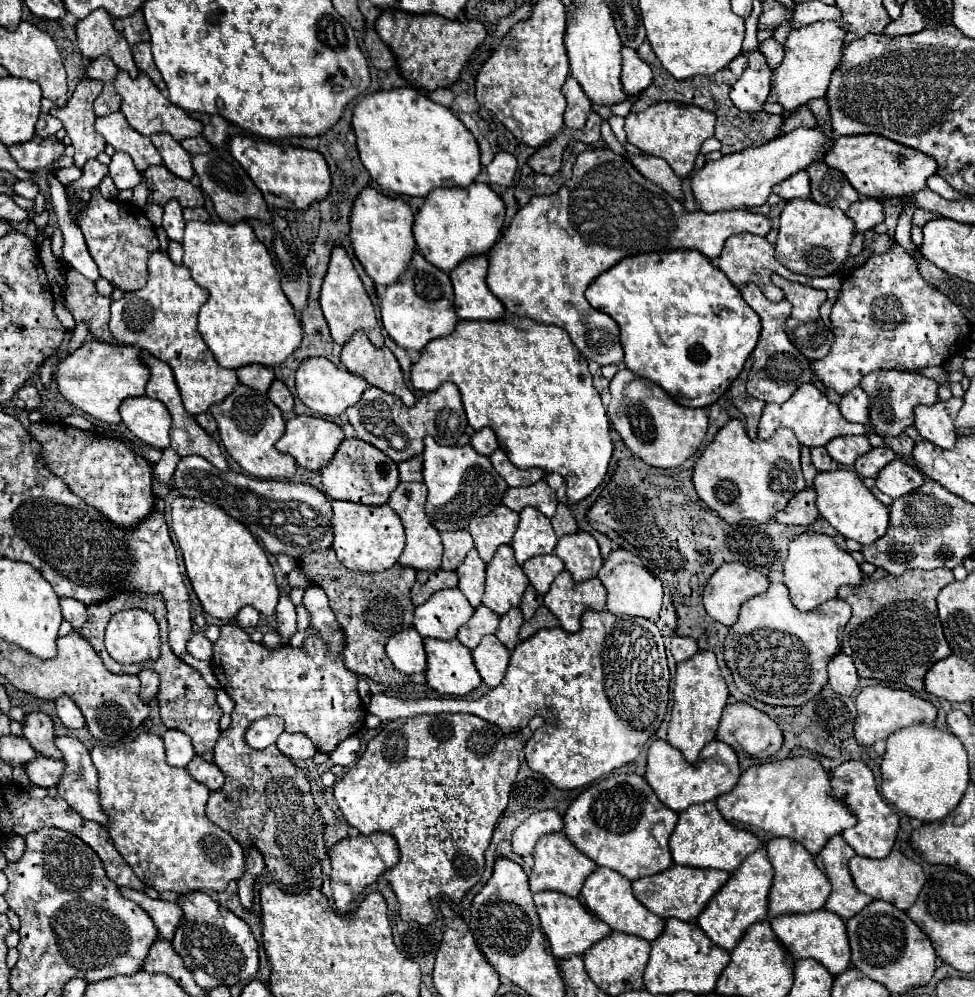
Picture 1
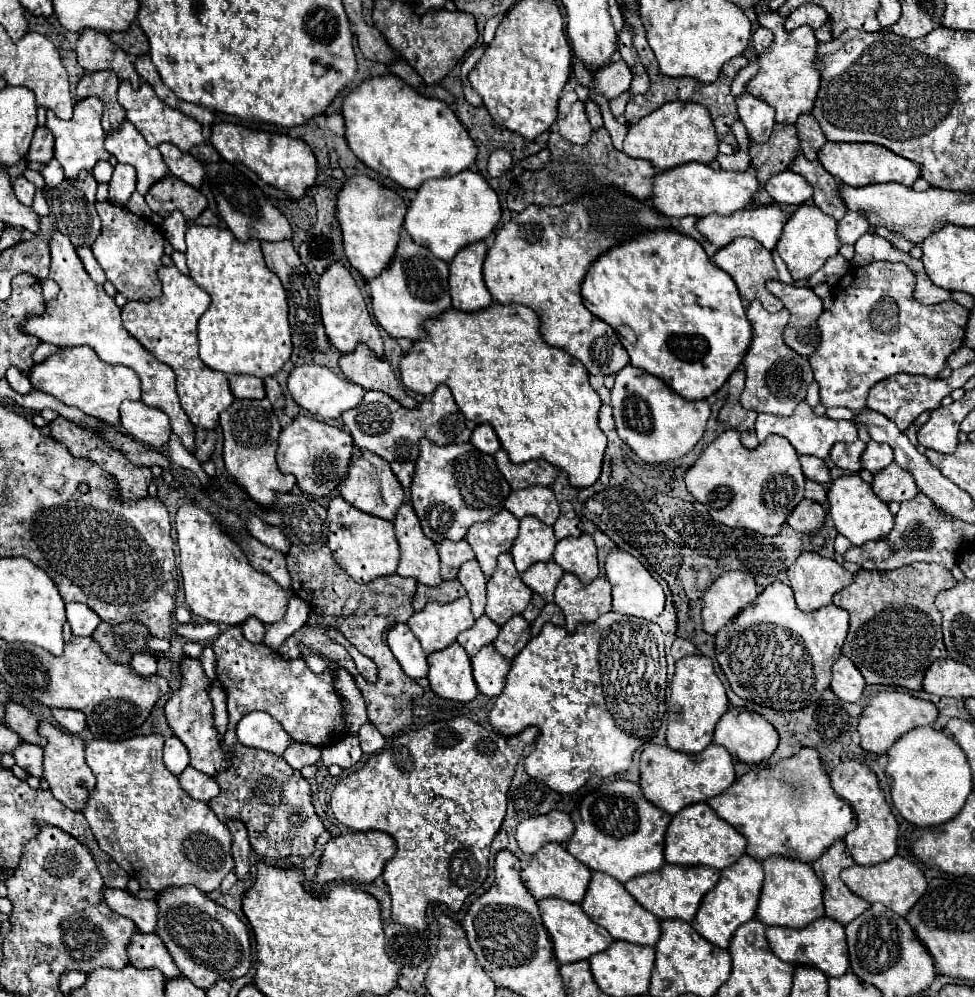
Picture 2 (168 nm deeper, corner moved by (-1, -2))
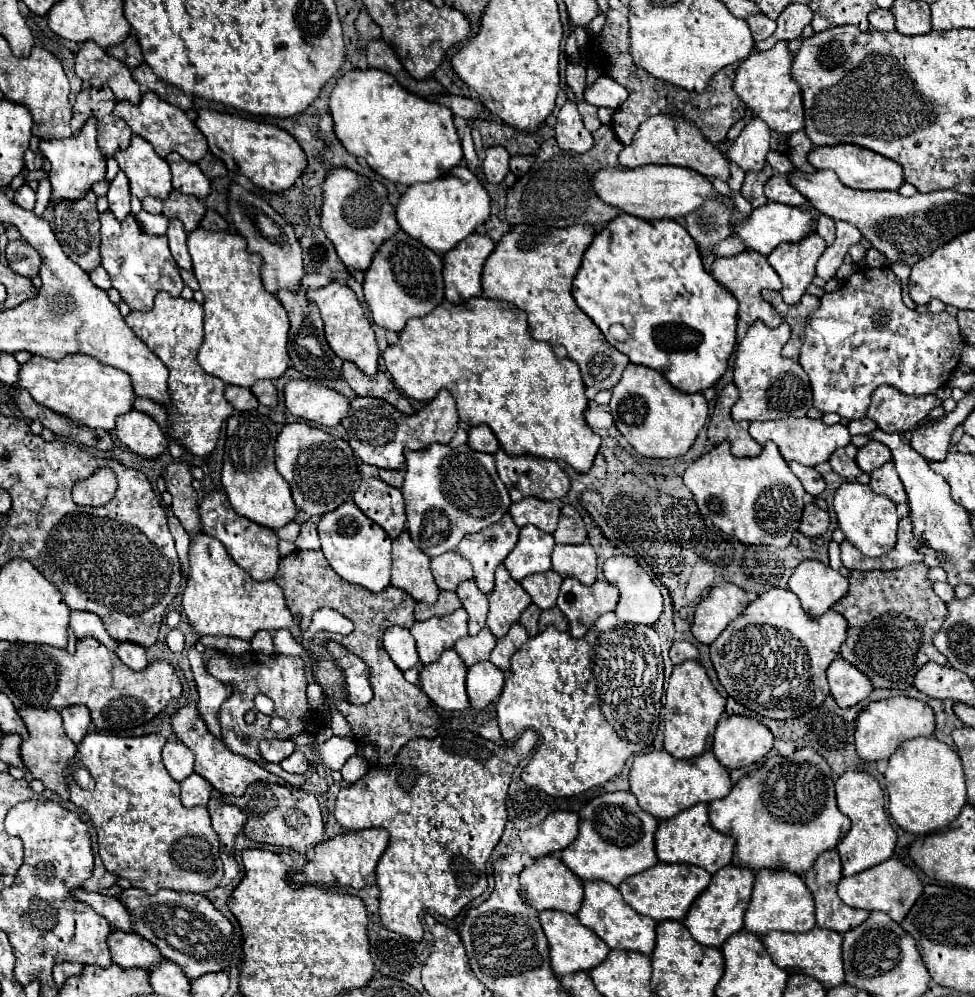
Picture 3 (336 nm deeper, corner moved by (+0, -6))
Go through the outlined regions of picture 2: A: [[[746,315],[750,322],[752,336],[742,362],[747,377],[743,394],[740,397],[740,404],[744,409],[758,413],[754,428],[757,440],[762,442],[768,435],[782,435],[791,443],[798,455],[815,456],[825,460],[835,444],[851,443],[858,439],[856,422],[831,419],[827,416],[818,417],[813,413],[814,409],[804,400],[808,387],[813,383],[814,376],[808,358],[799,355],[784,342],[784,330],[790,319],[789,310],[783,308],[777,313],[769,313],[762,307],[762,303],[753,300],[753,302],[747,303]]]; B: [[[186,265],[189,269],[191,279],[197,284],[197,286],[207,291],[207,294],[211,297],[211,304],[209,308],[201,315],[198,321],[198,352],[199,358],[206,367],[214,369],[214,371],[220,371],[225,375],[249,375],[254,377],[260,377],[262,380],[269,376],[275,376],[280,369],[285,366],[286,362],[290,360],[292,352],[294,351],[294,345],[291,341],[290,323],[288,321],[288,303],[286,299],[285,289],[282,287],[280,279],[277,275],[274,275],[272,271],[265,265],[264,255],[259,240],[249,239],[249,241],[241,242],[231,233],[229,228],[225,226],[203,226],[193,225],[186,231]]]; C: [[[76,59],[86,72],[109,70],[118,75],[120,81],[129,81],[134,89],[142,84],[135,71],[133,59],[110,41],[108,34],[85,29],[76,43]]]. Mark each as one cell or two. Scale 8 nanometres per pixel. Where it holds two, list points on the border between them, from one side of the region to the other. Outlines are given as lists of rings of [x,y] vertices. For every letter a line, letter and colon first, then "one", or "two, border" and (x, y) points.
A: two, border (803, 399), (794, 409), (793, 413), (786, 417), (766, 412), (758, 414)
B: one
C: one

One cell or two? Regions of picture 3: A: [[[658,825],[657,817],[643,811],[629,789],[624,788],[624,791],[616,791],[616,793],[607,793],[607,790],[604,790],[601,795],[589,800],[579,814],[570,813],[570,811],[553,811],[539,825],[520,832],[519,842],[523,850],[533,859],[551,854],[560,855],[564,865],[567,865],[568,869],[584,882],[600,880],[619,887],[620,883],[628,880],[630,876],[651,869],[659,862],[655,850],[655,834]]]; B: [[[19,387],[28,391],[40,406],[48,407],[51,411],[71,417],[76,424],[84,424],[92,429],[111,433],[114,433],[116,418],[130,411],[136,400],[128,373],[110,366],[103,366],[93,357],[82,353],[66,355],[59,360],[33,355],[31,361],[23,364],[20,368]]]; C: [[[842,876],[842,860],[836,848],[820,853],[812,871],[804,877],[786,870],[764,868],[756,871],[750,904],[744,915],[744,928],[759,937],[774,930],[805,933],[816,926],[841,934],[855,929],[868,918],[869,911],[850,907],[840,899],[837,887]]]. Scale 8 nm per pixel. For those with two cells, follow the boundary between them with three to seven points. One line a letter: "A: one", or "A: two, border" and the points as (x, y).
A: two, border (579, 814), (577, 835), (560, 854)
B: one
C: two, border (804, 877), (804, 882), (809, 888), (813, 899), (816, 925)

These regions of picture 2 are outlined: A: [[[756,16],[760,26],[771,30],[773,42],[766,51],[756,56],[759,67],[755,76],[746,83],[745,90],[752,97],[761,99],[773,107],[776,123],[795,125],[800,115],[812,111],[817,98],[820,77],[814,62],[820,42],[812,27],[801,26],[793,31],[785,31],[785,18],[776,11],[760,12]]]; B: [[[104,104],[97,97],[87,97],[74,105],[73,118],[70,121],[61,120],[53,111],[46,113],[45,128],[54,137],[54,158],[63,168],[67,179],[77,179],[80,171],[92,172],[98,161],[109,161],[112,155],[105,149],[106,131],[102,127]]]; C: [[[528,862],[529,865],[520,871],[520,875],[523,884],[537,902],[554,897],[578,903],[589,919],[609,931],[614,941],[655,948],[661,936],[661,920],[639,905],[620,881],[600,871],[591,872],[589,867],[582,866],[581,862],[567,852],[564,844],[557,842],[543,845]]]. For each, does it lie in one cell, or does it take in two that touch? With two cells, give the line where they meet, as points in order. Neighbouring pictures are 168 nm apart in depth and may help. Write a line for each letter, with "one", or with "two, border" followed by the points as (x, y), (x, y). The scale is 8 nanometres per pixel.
A: one
B: one
C: two, border (592, 872), (586, 888), (580, 904)

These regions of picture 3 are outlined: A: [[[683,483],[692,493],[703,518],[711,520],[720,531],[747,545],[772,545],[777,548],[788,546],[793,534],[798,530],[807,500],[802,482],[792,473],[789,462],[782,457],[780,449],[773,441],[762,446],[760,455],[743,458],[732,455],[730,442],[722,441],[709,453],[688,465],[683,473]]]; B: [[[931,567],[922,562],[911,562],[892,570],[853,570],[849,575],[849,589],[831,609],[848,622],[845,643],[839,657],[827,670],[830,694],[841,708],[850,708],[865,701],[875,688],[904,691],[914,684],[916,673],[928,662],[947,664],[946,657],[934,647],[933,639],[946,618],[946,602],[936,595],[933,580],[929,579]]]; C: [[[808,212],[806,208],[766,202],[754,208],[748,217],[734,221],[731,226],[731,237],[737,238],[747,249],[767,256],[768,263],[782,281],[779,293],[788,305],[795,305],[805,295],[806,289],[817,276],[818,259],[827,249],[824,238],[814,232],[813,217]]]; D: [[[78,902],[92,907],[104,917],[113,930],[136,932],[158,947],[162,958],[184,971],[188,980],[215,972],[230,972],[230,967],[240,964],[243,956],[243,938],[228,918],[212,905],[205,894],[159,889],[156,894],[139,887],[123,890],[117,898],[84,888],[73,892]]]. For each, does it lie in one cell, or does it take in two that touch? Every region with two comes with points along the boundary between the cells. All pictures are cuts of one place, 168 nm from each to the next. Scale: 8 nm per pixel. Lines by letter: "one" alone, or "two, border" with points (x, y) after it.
A: one
B: two, border (839, 656), (855, 666), (875, 687)
C: two, border (813, 231), (797, 242), (780, 242), (767, 256)
D: two, border (117, 897), (131, 915), (133, 931)

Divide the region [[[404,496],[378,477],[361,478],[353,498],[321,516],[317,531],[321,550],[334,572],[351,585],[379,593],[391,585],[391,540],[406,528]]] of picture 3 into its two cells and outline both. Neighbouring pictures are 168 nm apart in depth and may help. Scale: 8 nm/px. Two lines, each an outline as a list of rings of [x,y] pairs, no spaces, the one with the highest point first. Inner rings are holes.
[[[376,476],[361,478],[352,500],[366,517],[388,533],[391,540],[405,530],[407,517],[400,489],[391,487]]]
[[[352,499],[321,516],[317,531],[325,559],[342,579],[374,593],[391,585],[391,537],[377,523],[366,517]]]

